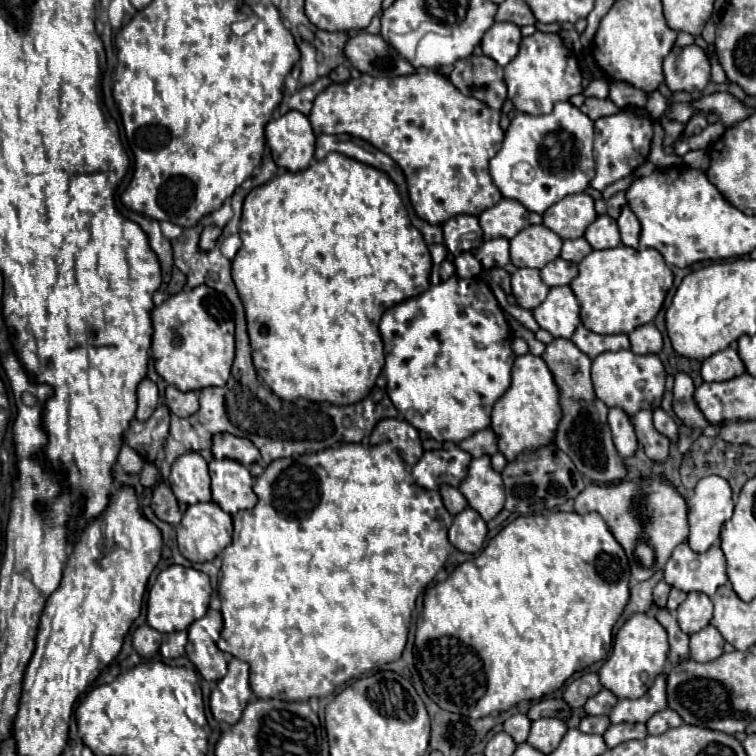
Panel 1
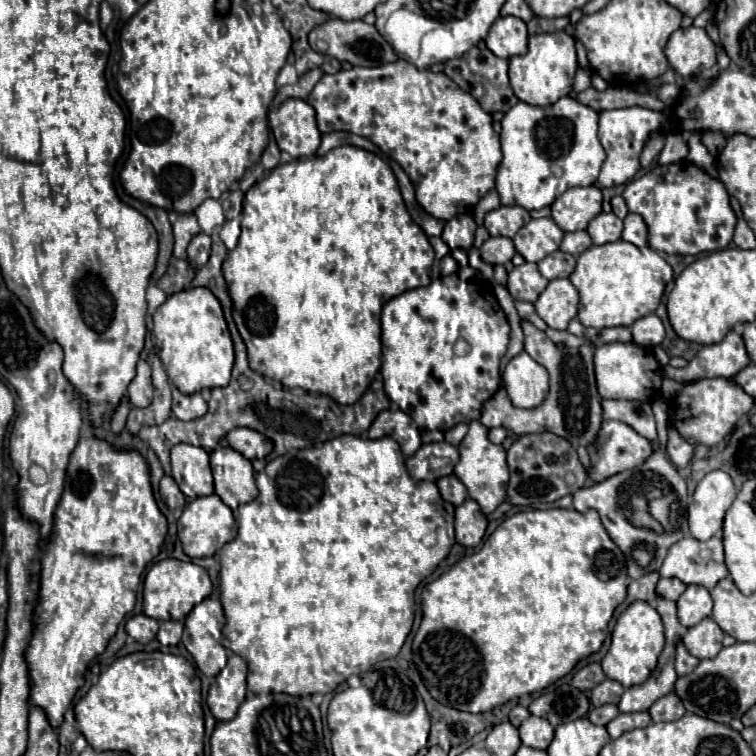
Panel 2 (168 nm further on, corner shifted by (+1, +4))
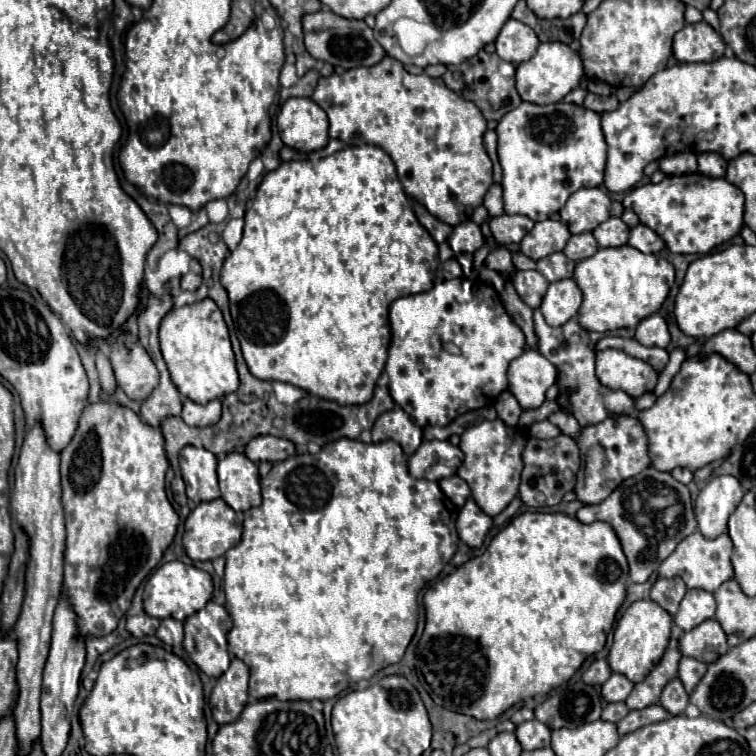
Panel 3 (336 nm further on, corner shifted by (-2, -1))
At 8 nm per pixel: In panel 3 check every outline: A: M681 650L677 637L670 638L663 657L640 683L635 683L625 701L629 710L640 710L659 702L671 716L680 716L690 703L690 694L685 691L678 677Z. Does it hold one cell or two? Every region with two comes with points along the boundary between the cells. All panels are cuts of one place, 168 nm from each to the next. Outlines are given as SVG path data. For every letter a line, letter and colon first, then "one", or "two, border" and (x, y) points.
A: two, border (677, 676), (662, 689), (658, 701)

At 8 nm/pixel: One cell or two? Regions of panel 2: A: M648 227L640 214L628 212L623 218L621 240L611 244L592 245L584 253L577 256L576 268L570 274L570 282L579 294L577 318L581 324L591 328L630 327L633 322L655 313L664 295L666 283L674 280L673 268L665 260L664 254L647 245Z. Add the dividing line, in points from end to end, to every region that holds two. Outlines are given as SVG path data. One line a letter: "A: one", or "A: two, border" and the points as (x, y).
A: two, border (621, 240), (624, 239), (636, 246), (646, 245)

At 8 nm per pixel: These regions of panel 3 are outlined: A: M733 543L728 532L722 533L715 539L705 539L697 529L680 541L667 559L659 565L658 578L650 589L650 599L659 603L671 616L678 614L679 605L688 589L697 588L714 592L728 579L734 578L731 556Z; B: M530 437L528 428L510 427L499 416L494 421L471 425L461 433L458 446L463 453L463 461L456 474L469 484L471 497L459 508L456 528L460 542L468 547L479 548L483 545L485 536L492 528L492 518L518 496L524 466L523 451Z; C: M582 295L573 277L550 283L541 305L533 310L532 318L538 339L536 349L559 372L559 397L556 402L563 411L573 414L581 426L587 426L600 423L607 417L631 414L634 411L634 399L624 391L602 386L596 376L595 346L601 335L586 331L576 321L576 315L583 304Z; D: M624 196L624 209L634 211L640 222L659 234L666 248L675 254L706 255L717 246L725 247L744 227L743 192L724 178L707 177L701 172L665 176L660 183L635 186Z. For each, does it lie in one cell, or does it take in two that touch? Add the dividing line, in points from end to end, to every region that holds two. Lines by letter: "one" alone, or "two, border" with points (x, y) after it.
A: two, border (658, 577), (678, 576), (688, 588)
B: two, border (471, 496), (474, 502), (491, 518)
C: two, border (538, 307), (544, 320), (552, 326), (558, 326), (573, 317), (575, 318)
D: one

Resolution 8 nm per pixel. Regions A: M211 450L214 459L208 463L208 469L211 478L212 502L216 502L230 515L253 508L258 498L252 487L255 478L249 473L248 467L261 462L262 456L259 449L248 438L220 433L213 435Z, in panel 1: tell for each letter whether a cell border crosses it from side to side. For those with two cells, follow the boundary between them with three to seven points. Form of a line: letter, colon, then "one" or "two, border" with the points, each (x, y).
A: two, border (214, 459), (229, 457), (240, 461), (247, 467)

